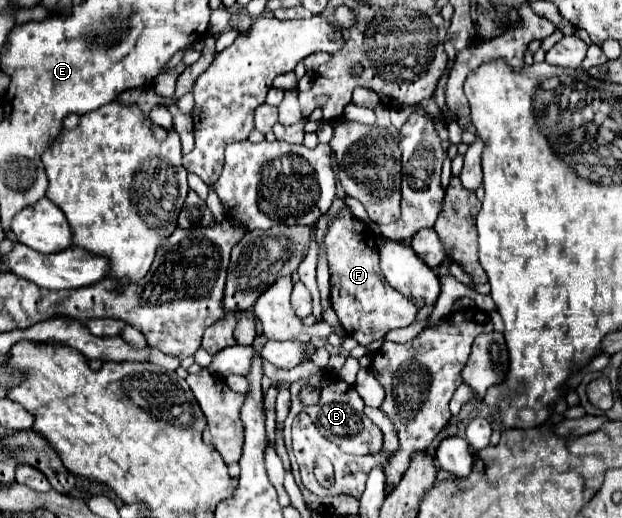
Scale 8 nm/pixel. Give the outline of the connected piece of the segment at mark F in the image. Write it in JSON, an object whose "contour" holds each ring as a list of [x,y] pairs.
{"contour":[[[343,207],[331,223],[325,235],[325,247],[331,271],[331,307],[335,309],[345,333],[359,345],[369,345],[381,339],[385,333],[399,327],[409,327],[415,321],[419,307],[393,289],[379,271],[373,229],[359,221],[347,207]]]}

